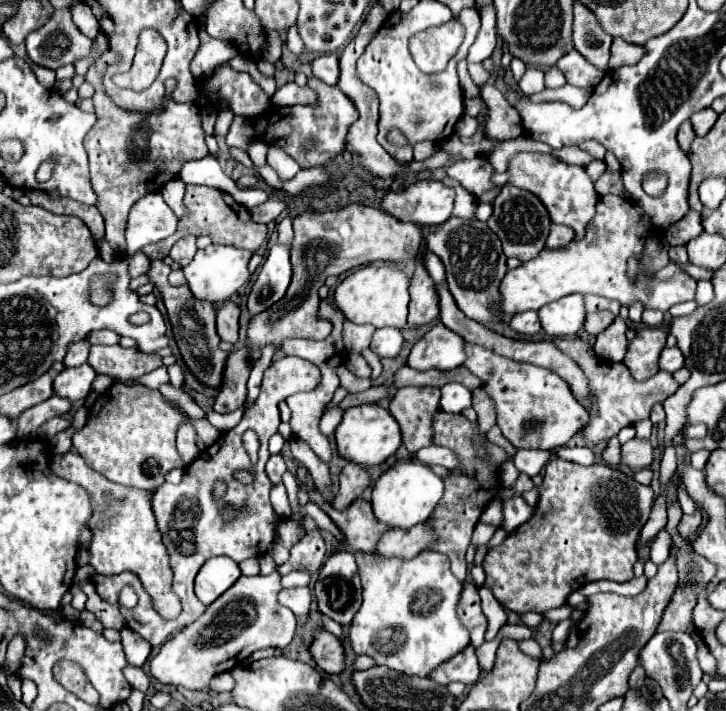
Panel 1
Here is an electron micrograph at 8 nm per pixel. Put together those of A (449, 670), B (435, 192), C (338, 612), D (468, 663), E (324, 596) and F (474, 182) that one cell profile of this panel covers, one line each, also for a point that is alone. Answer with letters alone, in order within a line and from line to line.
A D
B
C E
F

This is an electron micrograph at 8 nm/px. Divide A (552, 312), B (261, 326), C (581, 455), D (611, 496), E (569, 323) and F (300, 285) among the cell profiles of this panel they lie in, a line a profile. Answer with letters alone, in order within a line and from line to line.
A E
B F
C
D

